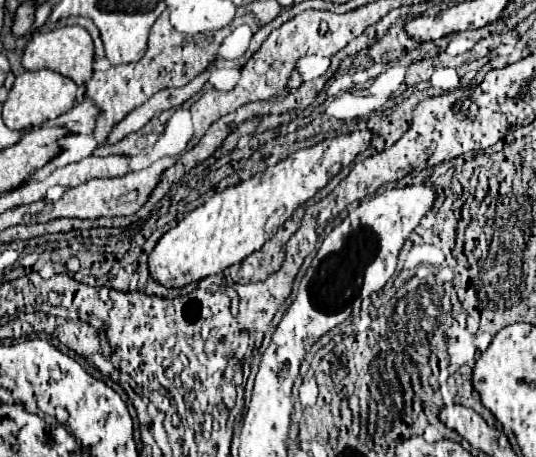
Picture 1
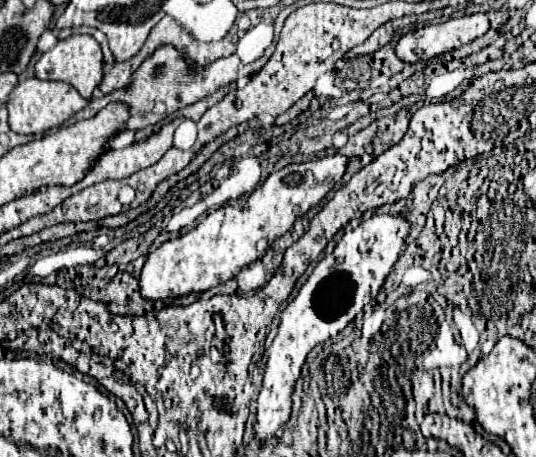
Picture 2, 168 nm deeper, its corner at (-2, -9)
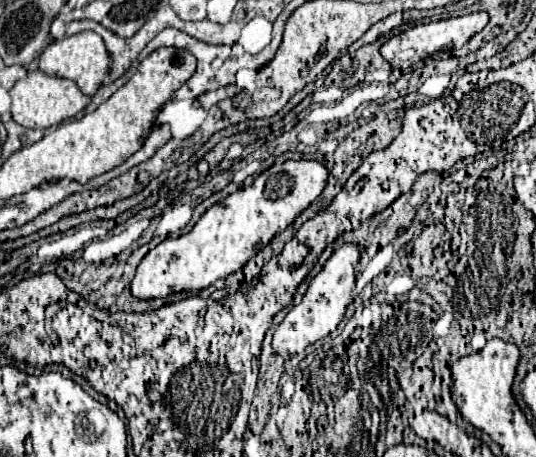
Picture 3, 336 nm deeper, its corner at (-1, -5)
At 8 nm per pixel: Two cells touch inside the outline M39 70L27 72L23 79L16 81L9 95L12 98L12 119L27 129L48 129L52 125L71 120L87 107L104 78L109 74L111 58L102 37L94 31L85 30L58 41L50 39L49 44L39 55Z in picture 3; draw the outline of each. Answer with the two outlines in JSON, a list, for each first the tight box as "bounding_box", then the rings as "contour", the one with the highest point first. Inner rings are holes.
[{"bounding_box":[39,30,111,97],"contour":[[[85,30],[58,41],[50,39],[49,44],[39,55],[39,70],[54,77],[70,79],[88,97],[93,97],[109,74],[111,58],[102,37],[94,31]]]},{"bounding_box":[9,71,91,129],"contour":[[[43,71],[27,72],[23,79],[16,81],[9,95],[12,98],[12,119],[27,129],[48,129],[52,125],[71,120],[87,107],[91,98],[84,95],[78,85],[70,79],[46,75]]]}]

